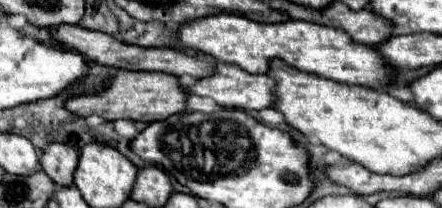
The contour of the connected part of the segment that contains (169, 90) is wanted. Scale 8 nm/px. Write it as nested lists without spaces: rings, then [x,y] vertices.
[[[120,70],[116,78],[110,82],[110,86],[100,94],[88,94],[88,96],[76,96],[66,102],[66,108],[76,116],[92,116],[98,114],[106,120],[138,120],[138,122],[158,122],[166,120],[172,114],[188,112],[186,108],[188,92],[180,86],[176,76],[164,74],[164,72],[128,72]]]

